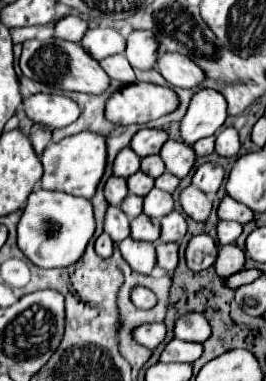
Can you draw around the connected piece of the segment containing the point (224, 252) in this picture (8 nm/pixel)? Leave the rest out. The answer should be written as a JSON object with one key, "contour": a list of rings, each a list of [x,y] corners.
{"contour":[[[227,245],[227,247],[221,247],[219,249],[219,257],[217,257],[217,263],[215,263],[215,271],[219,277],[227,279],[231,277],[233,273],[241,271],[243,265],[245,265],[247,257],[245,257],[245,251],[235,247],[235,245]]]}

